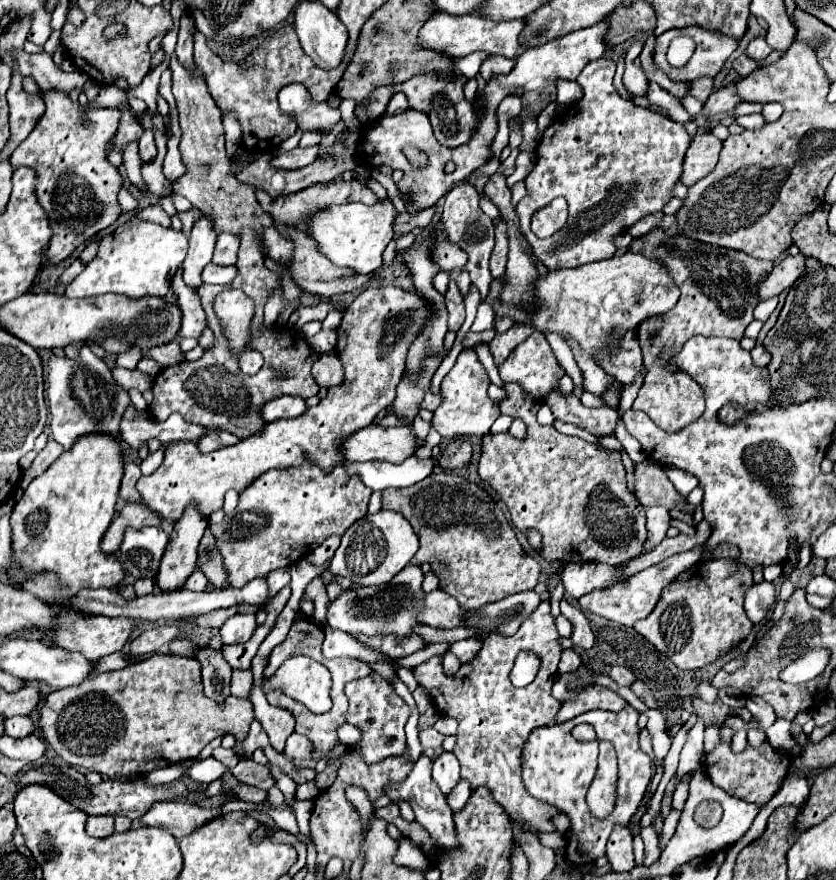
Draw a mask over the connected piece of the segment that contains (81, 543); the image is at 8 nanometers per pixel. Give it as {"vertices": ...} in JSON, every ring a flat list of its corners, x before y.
{"vertices":[[82,435,48,471,38,475,14,505,10,515,14,565,24,575,54,571,70,593,78,589,118,589,124,569,114,555,102,553,100,539,116,515,120,481,124,475,124,447,112,435]]}

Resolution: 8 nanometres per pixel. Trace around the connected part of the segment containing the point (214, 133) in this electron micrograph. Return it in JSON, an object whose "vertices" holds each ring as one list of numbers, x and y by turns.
{"vertices":[[172,57,170,71,172,71,172,91,178,107,178,121,182,129,180,153,182,153,182,163,186,167,186,173,176,181,172,181,174,193,186,197,196,209,208,211,208,215,212,215,216,223,218,233,232,231,234,235,240,235,242,227,252,227,262,235,262,227,272,225,272,219,260,209,252,185,238,181,238,177,230,171,232,163,224,149,224,129,220,123,220,109,210,97,202,73,200,71,196,71,194,75,188,73,184,67,180,67,176,57]]}

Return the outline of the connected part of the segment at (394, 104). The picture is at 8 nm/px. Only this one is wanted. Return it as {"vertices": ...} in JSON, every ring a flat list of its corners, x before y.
{"vertices":[[399,92,390,100,385,113,397,114,406,111,406,109,408,109,408,101,406,101,406,96,404,93]]}

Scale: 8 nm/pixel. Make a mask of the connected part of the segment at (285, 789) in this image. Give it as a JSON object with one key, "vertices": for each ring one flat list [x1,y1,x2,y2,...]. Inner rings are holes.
{"vertices":[[267,764,273,778,276,781,276,786,281,790,286,798,288,807,292,807,293,801,296,799,297,784,285,773,283,773,277,765]]}

